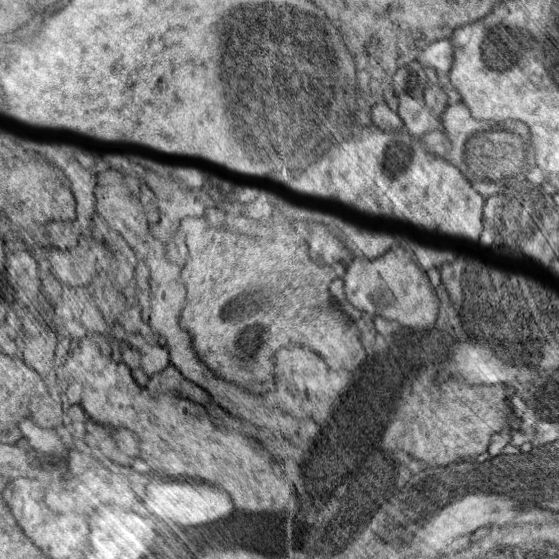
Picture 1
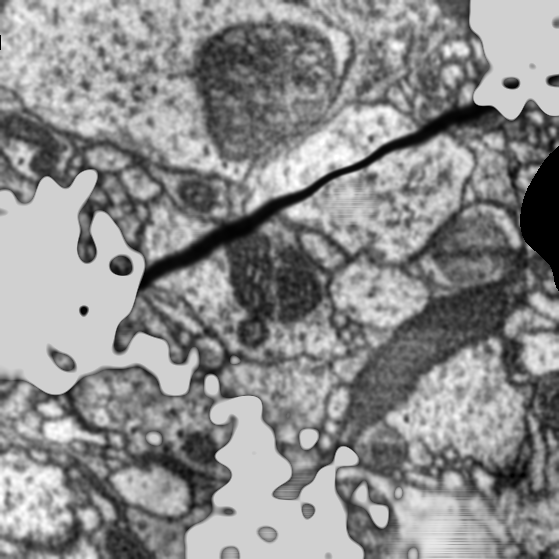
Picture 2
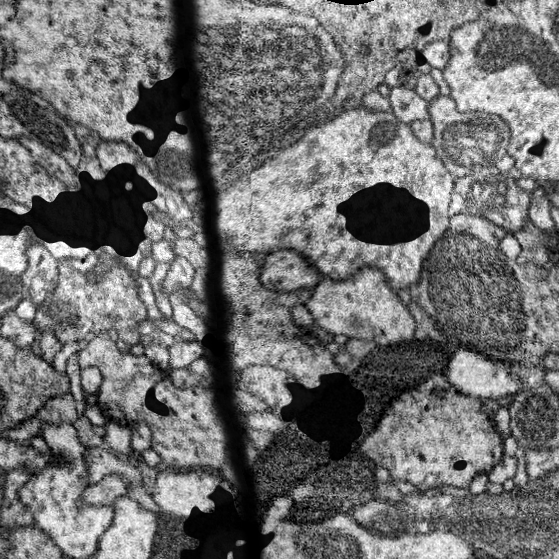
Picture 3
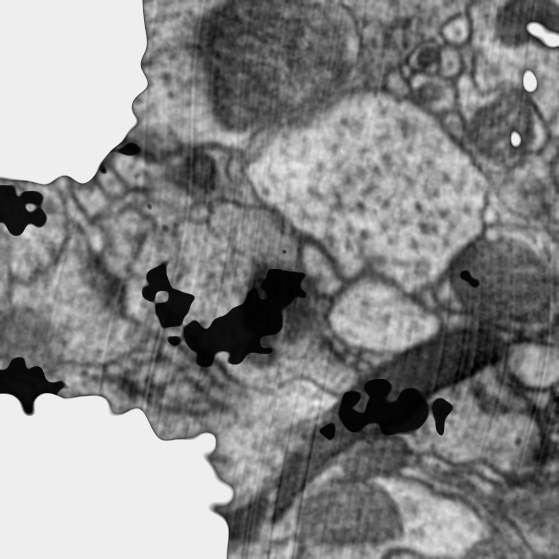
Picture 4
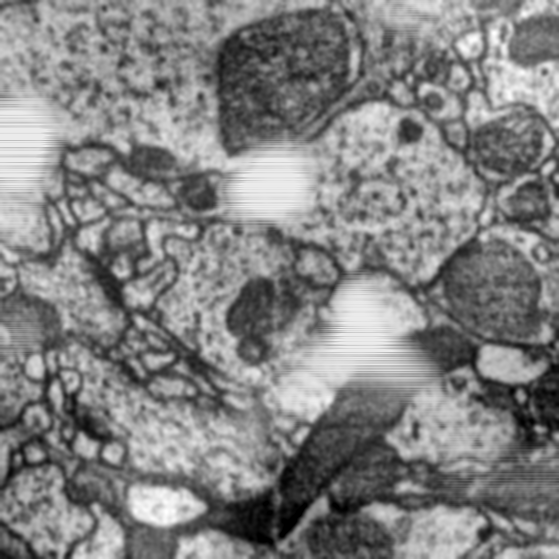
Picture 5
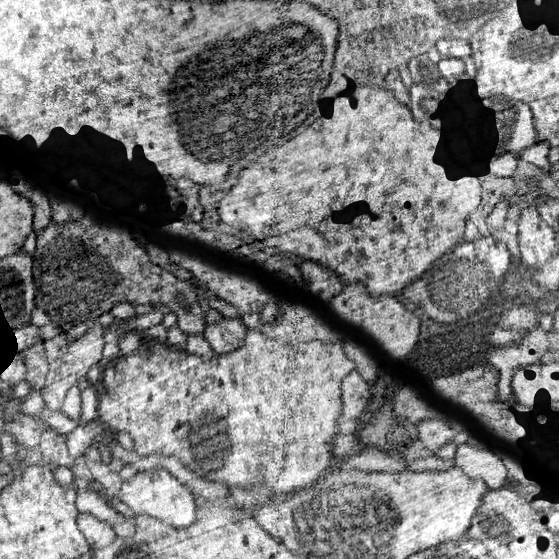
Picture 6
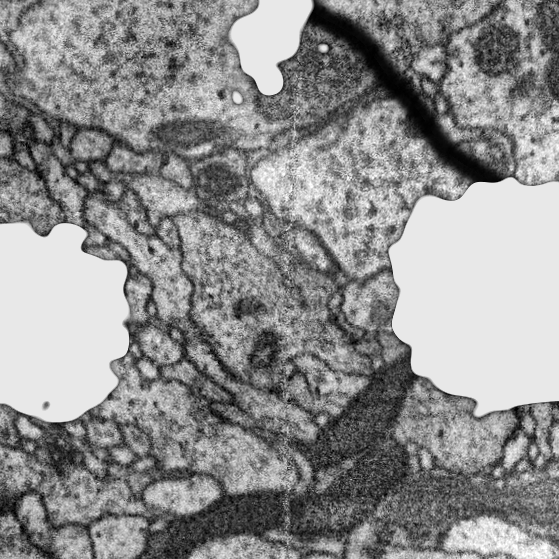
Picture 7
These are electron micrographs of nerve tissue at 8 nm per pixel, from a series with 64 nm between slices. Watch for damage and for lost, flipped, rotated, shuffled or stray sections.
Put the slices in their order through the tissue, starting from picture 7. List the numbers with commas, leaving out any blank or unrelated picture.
7, 1, 3, 5, 4, 2, 6

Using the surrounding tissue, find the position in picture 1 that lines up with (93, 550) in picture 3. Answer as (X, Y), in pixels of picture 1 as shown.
(73, 552)

